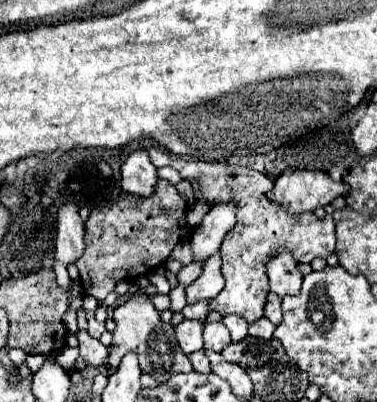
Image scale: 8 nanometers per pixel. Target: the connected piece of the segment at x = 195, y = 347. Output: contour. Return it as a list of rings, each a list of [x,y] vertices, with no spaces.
[[[184,319],[182,323],[178,323],[174,327],[174,331],[176,331],[178,345],[186,355],[200,351],[204,347],[204,343],[202,343],[202,323],[200,321]]]

